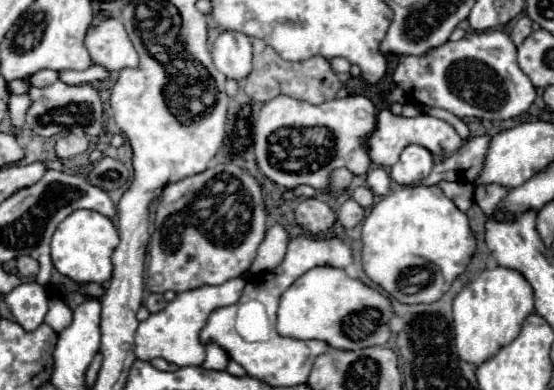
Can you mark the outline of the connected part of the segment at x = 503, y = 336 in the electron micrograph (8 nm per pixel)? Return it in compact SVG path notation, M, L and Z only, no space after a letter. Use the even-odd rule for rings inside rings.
M492 267L484 269L476 279L472 279L454 299L454 327L456 327L456 349L458 355L474 365L484 363L488 357L492 357L500 347L514 341L520 333L522 321L526 315L534 311L534 291L526 279L522 279L520 271L510 271L508 267Z

